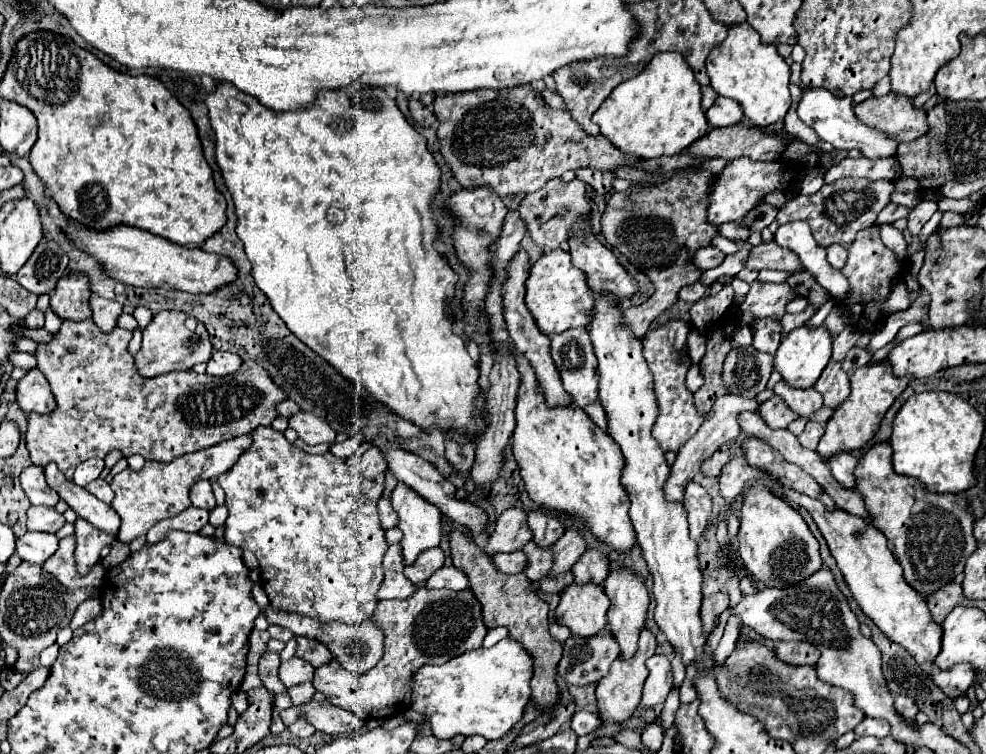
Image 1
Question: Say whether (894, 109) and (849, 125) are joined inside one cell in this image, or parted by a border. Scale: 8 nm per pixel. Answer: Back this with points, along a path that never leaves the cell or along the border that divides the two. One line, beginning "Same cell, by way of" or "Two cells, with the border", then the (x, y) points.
Two cells, with the border (854, 105), (854, 113), (859, 122), (862, 122), (869, 128), (882, 132), (898, 144)

